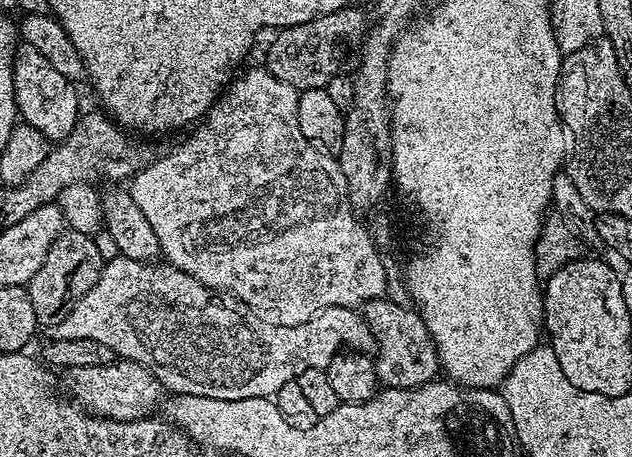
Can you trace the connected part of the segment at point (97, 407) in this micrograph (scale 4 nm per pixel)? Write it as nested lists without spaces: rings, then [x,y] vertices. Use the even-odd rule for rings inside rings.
[[[121,357],[115,358],[113,363],[104,365],[92,365],[88,369],[69,369],[66,375],[65,394],[71,400],[77,402],[78,406],[91,415],[101,415],[106,419],[145,419],[155,414],[154,406],[161,401],[164,396],[164,388],[151,371],[144,365],[134,363],[131,359]]]

